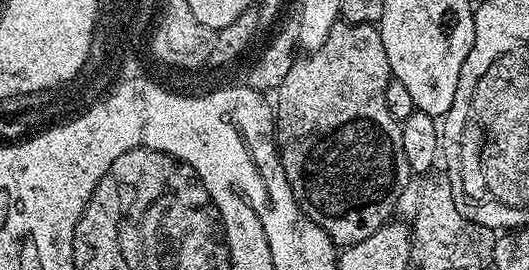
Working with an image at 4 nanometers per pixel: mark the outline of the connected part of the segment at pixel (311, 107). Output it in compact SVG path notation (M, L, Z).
M340 19L329 31L329 39L325 39L325 43L321 43L321 47L312 49L303 56L295 60L293 67L289 67L289 75L285 75L285 83L281 83L273 93L275 144L279 151L279 158L301 212L310 221L317 223L317 227L321 227L321 231L325 231L325 235L329 235L329 239L337 247L361 243L369 239L373 231L377 231L392 220L397 199L401 199L401 191L405 191L407 182L413 177L409 163L405 159L405 147L401 147L401 124L393 119L393 115L389 115L389 107L385 104L385 87L393 79L389 59L385 55L385 43L381 43L381 35L375 25L349 25Z

